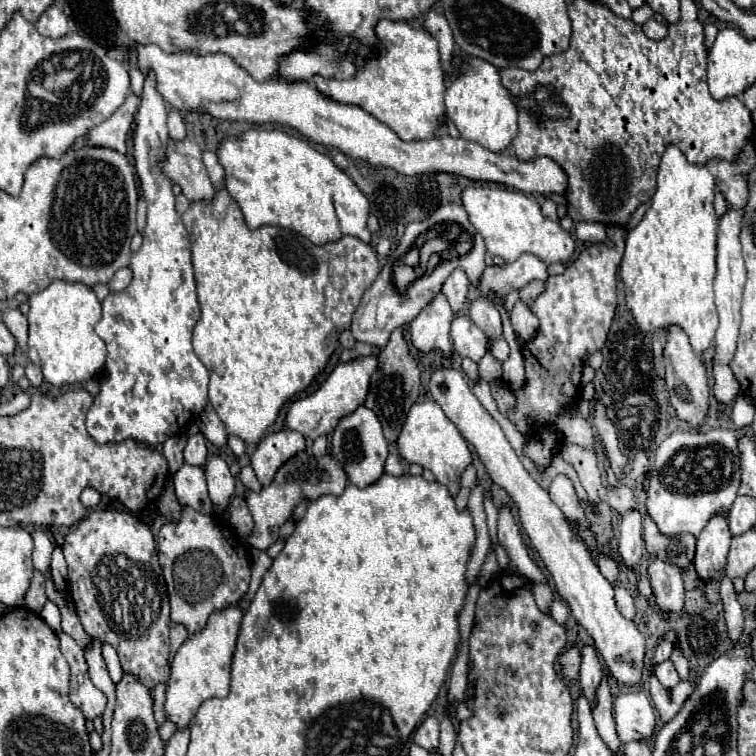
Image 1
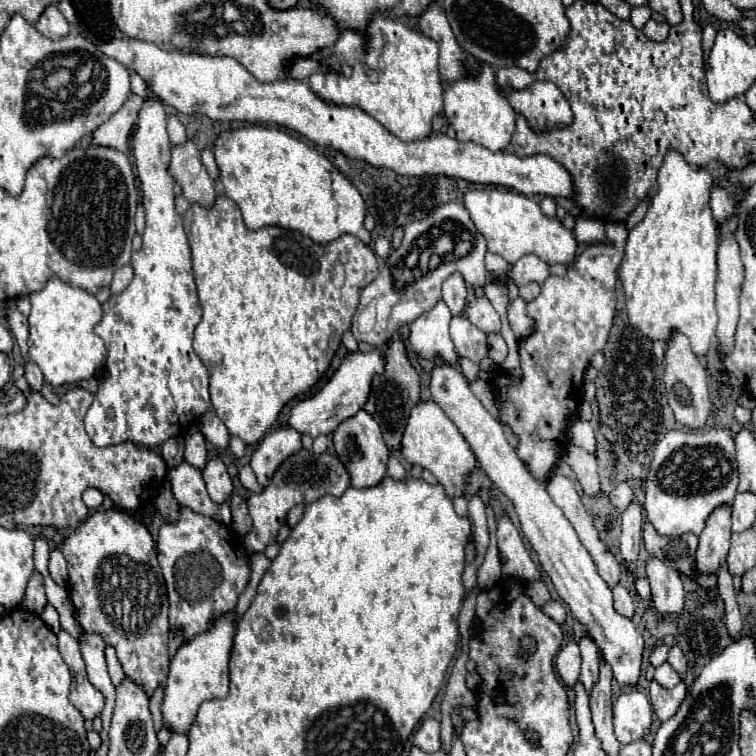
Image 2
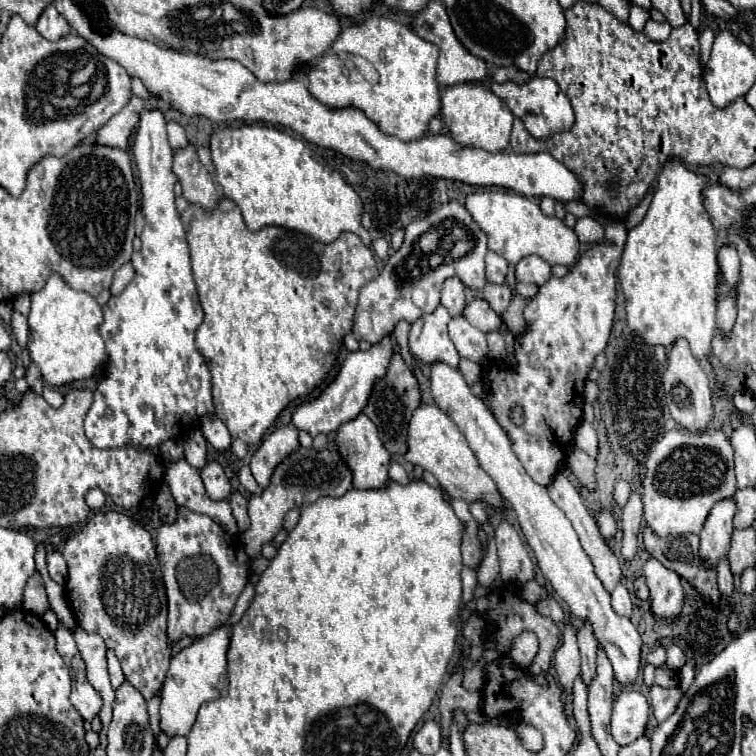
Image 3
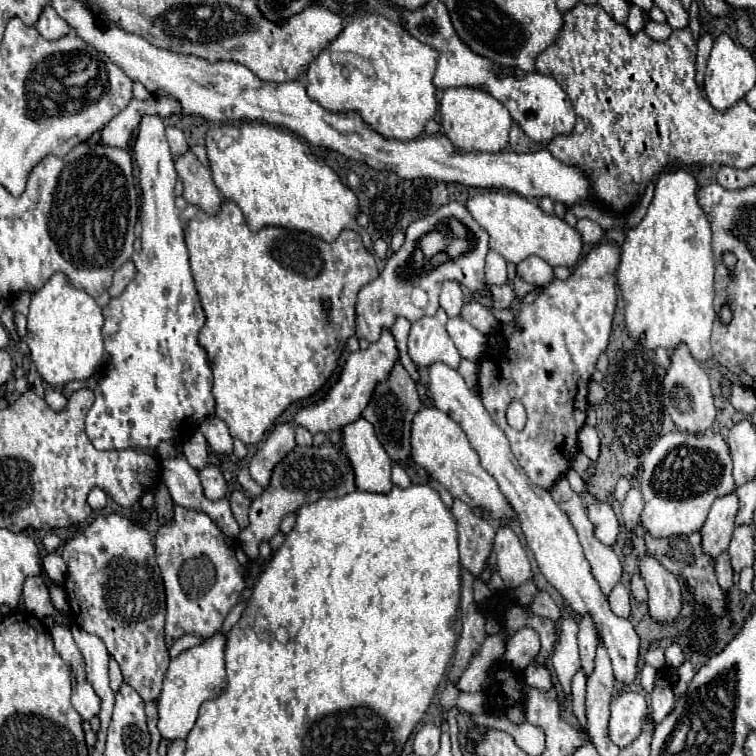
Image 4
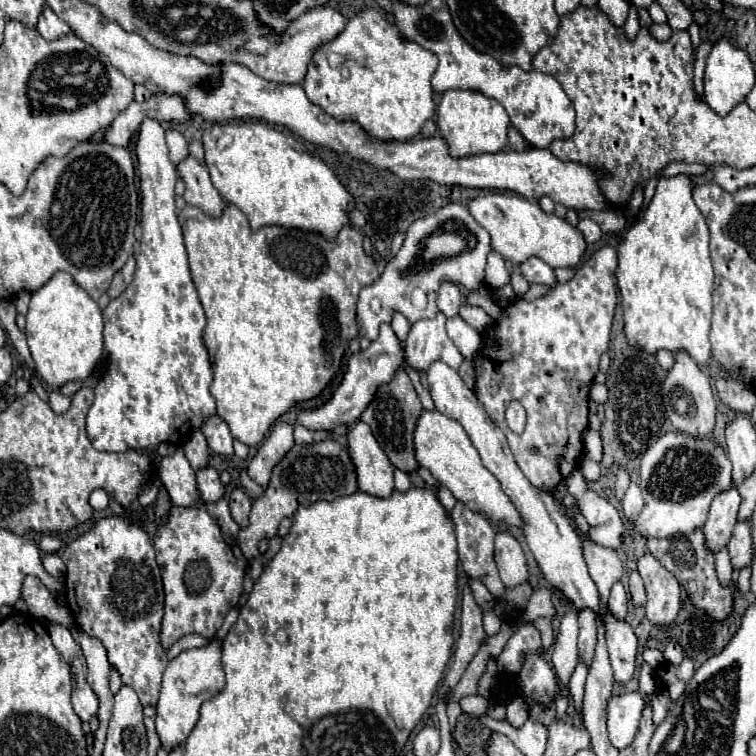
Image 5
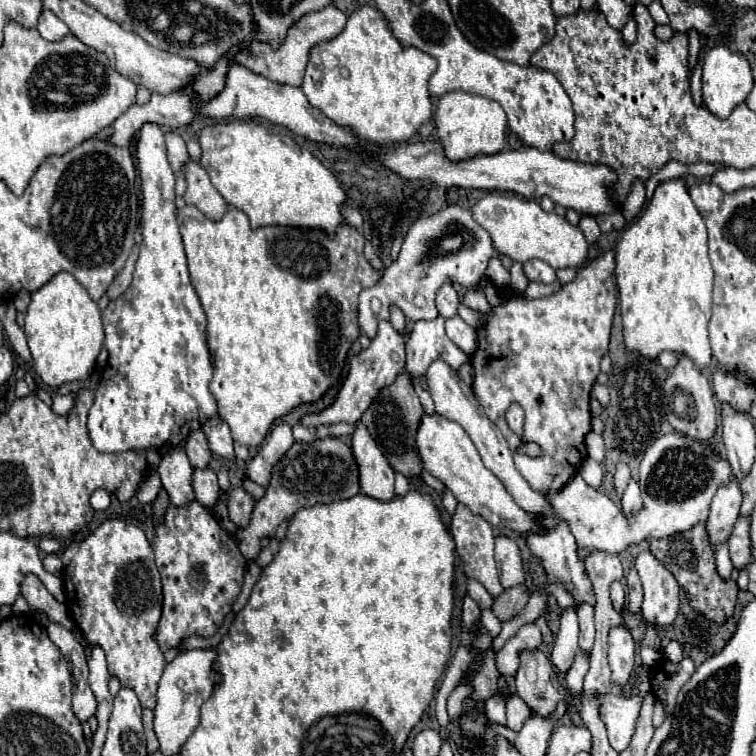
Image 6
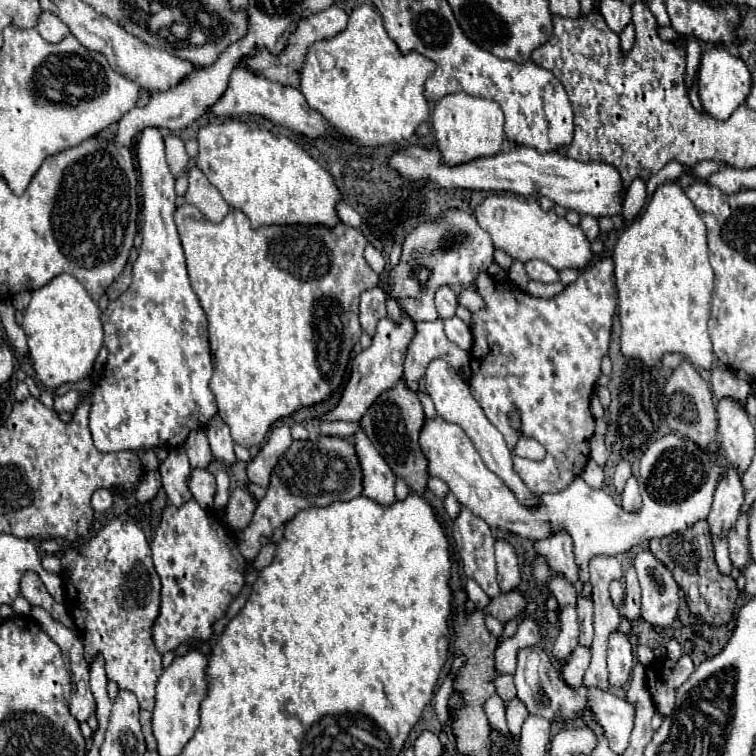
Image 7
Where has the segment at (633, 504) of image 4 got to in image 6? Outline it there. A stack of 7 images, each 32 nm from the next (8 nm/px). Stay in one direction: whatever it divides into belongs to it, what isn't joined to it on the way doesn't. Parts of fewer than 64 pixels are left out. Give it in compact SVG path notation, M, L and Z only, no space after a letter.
M630 480L626 486L626 492L622 496L622 510L626 514L636 514L640 510L640 506L642 506L642 496L638 490L638 482Z

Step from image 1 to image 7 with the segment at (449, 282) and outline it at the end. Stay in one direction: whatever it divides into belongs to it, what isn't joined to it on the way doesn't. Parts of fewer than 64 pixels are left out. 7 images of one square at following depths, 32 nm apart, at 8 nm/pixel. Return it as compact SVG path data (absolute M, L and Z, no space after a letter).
M440 286L436 290L434 302L436 302L436 310L438 310L440 318L452 318L454 316L458 300L456 300L456 292L450 286Z

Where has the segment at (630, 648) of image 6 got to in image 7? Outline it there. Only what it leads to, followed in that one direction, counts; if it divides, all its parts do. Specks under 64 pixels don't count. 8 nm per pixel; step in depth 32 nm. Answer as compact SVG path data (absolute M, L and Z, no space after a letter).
M612 632L610 648L608 648L608 674L610 674L608 682L610 682L610 686L616 686L616 688L626 686L632 666L634 666L632 646L630 646L628 636L624 636L620 632Z

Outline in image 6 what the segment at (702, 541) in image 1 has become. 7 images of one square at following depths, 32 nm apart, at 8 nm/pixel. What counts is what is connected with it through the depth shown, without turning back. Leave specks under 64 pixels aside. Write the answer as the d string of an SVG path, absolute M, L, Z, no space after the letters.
M730 476L728 484L722 484L712 500L710 516L706 520L706 530L712 544L726 542L728 534L732 532L732 526L738 518L738 510L742 504L742 490L736 476Z

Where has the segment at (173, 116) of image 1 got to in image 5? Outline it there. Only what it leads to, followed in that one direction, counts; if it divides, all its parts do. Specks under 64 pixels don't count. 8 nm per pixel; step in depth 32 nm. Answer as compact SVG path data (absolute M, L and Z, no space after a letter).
M168 130L166 132L166 144L168 144L168 150L170 150L170 160L174 166L178 166L184 158L189 154L188 144L184 140L184 136L176 130Z

